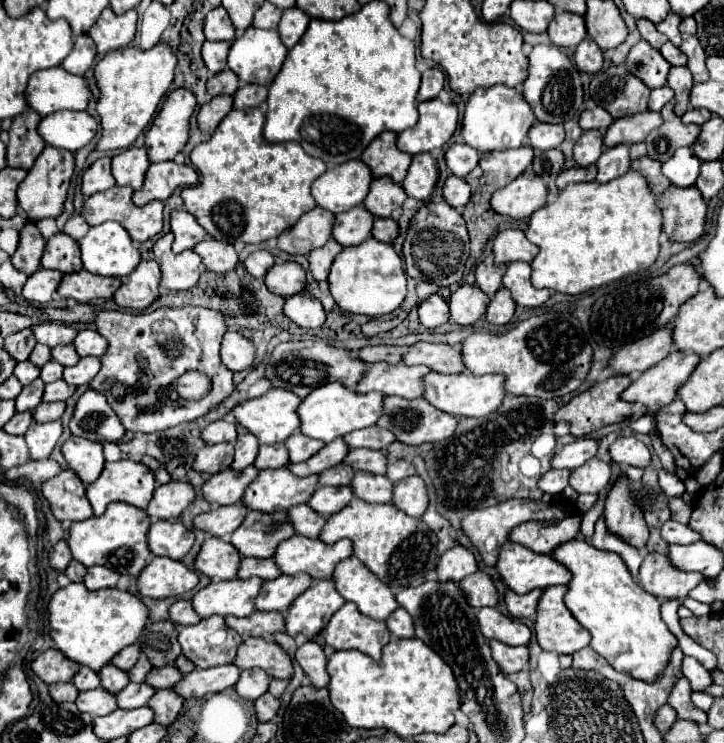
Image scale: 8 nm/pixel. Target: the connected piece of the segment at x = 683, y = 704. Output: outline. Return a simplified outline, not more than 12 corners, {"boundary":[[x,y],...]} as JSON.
{"boundary":[[682,677],[672,687],[668,705],[678,719],[706,725],[706,713],[692,705],[688,681]]}

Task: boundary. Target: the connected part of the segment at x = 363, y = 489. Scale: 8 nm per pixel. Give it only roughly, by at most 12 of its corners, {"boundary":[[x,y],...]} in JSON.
{"boundary":[[356,471],[350,489],[366,503],[390,503],[392,481]]}

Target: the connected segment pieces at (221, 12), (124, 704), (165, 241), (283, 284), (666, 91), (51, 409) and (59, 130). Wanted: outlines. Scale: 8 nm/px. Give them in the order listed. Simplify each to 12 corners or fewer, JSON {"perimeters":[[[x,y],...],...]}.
{"perimeters":[[[224,7],[206,15],[208,41],[232,41],[234,25]],[[130,683],[116,693],[120,709],[144,707],[156,689]],[[166,233],[152,247],[162,269],[162,287],[190,289],[202,259],[194,251],[172,251]],[[294,263],[274,265],[266,285],[280,297],[296,295],[306,285],[304,269]],[[670,87],[652,89],[648,109],[660,111],[672,101],[674,91]],[[40,403],[32,417],[36,423],[58,421],[66,405]],[[56,111],[40,123],[52,147],[78,151],[98,131],[86,111]]]}

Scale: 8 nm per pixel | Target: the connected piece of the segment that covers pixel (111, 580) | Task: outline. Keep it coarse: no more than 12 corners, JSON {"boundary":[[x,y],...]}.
{"boundary":[[90,567],[88,591],[116,587],[120,575],[106,567]]}

